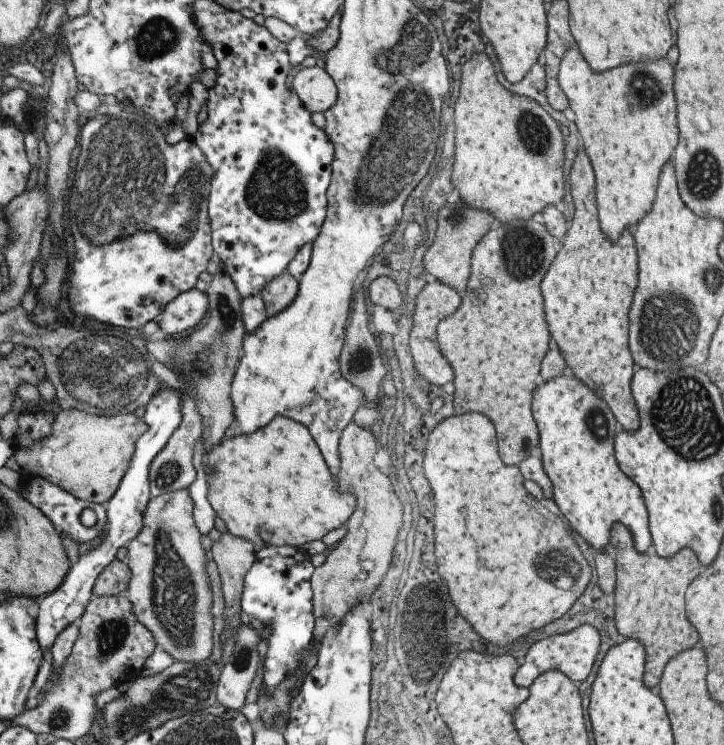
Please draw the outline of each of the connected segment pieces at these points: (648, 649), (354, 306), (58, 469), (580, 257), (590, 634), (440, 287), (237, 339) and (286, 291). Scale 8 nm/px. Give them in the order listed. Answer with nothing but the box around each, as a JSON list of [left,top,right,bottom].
[[609,523,701,688],[338,289,387,404],[4,408,147,504],[540,152,639,432],[513,624,600,688],[408,279,460,387],[145,268,245,452],[259,270,298,317]]

